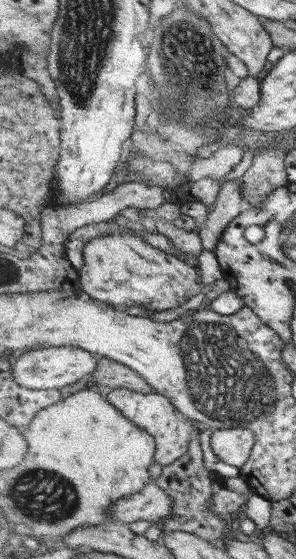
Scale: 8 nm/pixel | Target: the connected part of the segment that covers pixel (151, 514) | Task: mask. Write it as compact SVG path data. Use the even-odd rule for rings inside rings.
M152 480L141 492L131 494L116 502L111 510L113 520L126 524L147 520L160 522L164 516L171 514L173 499Z

